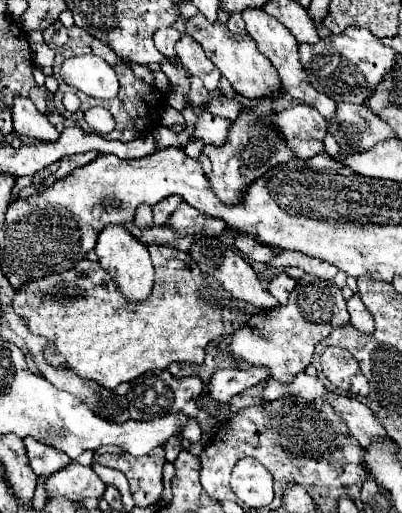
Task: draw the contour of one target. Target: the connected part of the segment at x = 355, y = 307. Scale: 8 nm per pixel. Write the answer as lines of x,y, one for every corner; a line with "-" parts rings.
356,293
348,299
348,313
350,313
350,323
354,327
358,327
360,331
366,331
366,333
374,331
374,317

